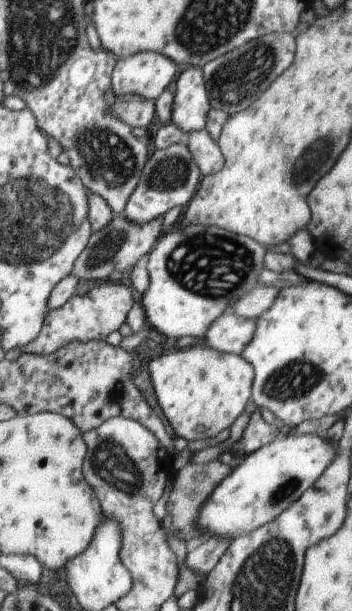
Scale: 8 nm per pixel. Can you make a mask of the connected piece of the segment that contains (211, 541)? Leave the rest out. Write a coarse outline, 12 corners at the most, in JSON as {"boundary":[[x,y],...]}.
{"boundary":[[218,536],[188,541],[186,568],[207,576],[231,542]]}

